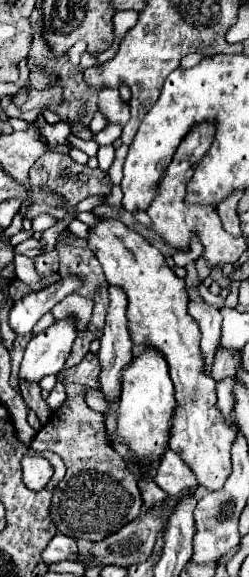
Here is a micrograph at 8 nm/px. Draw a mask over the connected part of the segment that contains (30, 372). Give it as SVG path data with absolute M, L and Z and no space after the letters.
M74 315L58 319L42 333L32 335L20 365L20 379L40 381L44 375L56 375L68 359L76 335L78 327Z

